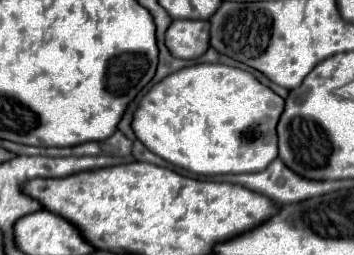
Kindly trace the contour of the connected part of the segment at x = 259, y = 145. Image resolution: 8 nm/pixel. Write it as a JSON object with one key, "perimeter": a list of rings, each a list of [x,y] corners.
{"perimeter":[[[196,64],[196,66],[188,66],[188,68],[182,68],[178,70],[176,74],[170,74],[168,78],[164,78],[162,82],[158,82],[140,102],[138,110],[134,112],[134,122],[132,122],[132,128],[138,136],[138,140],[154,154],[158,154],[160,158],[164,158],[166,162],[178,166],[178,168],[184,168],[192,174],[200,174],[200,176],[216,176],[216,174],[240,174],[240,172],[260,172],[264,170],[276,156],[278,156],[278,136],[276,136],[276,124],[278,124],[278,118],[284,110],[284,100],[274,94],[268,86],[260,84],[250,72],[246,70],[240,70],[240,68],[232,68],[232,66],[226,66],[226,64]]]}

